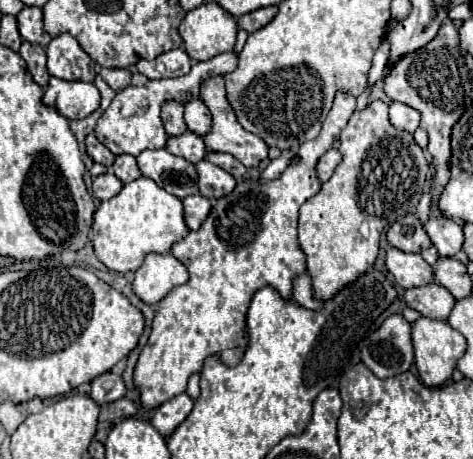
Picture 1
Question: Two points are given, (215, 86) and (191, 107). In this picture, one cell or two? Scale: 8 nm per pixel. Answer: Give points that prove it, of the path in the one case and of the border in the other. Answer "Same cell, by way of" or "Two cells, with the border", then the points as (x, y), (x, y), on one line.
Two cells, with the border (200, 98), (205, 103), (205, 106), (209, 108), (209, 112), (211, 113), (212, 118), (211, 129), (203, 137)

